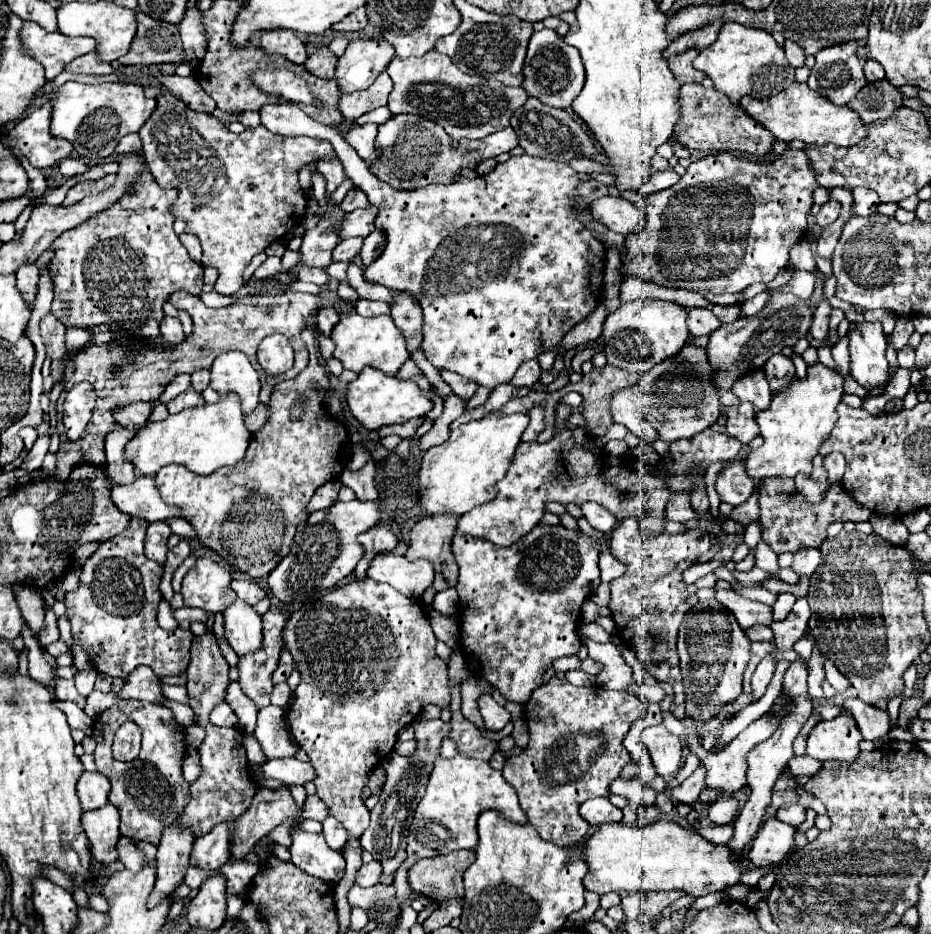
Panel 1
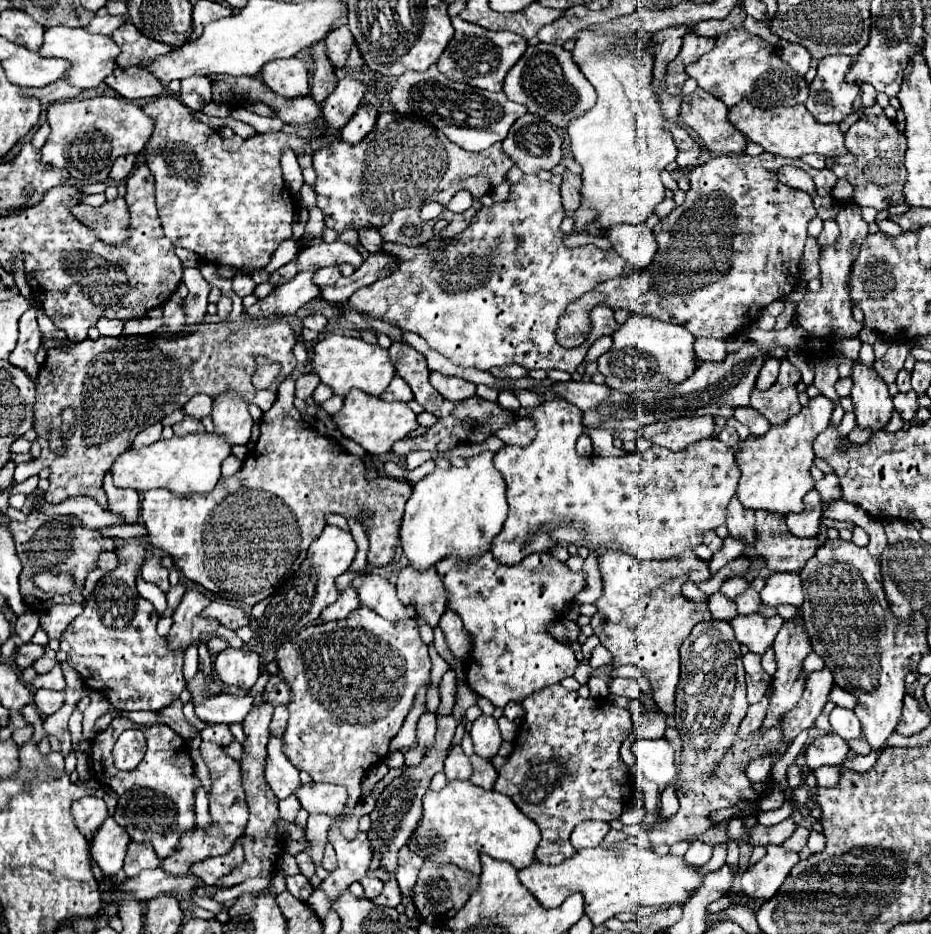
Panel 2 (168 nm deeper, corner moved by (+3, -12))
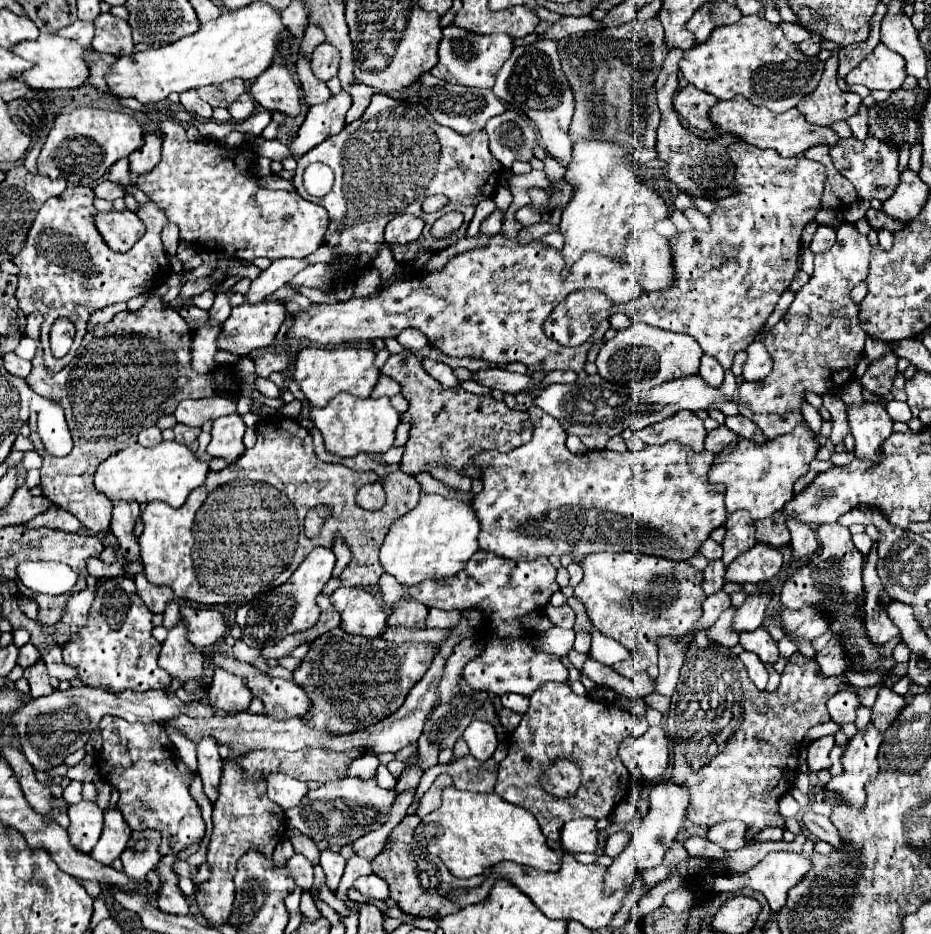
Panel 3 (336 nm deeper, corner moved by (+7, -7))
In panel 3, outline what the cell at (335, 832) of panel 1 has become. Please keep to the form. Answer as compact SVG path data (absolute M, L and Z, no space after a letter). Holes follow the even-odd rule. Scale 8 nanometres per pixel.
M327 849L327 851L321 851L321 861L319 863L321 863L323 871L325 871L327 887L331 891L335 891L339 887L339 881L341 881L343 869L345 869L345 859L339 853L333 853L331 849Z

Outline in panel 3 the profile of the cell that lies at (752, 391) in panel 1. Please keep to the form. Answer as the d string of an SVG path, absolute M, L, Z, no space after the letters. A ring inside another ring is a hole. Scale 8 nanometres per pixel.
M735 415L735 417L727 417L725 419L725 425L735 431L739 437L747 437L751 439L753 443L763 443L765 437L761 435L761 429L753 423L753 421L747 421L747 417L743 415Z

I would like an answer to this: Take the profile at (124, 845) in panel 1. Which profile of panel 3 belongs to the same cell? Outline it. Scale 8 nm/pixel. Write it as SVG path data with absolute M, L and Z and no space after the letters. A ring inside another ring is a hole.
M153 829L133 831L127 841L127 849L121 855L123 871L133 879L143 881L159 861L159 853L157 853L159 843L161 837Z

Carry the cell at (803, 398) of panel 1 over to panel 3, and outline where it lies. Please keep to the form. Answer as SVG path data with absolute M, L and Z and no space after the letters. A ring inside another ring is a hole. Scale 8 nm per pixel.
M797 425L791 433L775 437L775 441L765 441L763 445L757 445L745 437L737 437L735 447L723 449L717 455L715 465L709 469L709 481L725 485L727 511L733 513L737 509L745 509L755 521L781 511L795 495L795 481L809 471L809 463L815 459L819 449L815 437L817 435L809 425Z

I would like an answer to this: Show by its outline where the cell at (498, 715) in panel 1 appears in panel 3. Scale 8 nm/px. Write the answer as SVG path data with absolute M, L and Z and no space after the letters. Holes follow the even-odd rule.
M471 721L463 733L463 739L467 741L471 755L479 761L487 761L497 749L495 729L487 721Z

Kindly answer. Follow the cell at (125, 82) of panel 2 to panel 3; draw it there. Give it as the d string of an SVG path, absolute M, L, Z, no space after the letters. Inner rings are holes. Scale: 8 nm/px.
M91 53L89 57L87 57L87 65L89 65L89 69L91 69L91 79L89 79L89 83L93 85L93 87L97 87L97 89L101 89L103 93L111 93L109 91L109 85L107 85L107 81L105 81L105 73L107 71L111 71L111 67L115 65L115 61L117 61L117 57L115 55L101 55L101 53Z

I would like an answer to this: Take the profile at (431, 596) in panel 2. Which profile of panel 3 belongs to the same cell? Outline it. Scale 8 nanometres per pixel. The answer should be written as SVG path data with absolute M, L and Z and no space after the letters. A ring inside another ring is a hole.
M401 597L387 619L389 627L419 627L425 629L425 619L427 619L429 607L423 605L421 601L415 601L413 597Z

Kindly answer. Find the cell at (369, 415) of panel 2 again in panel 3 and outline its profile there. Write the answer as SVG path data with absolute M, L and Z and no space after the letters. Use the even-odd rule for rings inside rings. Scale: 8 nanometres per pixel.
M349 393L335 395L335 399L331 399L323 409L313 407L309 417L315 423L315 427L323 433L327 451L341 457L353 457L357 453L369 453L369 455L385 453L389 447L393 447L395 429L401 421L399 411L391 405L389 397L359 399Z

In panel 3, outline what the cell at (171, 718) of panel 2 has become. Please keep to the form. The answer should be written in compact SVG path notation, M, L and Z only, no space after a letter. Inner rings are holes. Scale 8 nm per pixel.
M201 737L195 747L197 747L197 761L199 761L197 773L203 779L205 795L209 797L209 801L215 801L221 771L223 771L223 767L221 767L223 761L217 751L217 741L213 737Z

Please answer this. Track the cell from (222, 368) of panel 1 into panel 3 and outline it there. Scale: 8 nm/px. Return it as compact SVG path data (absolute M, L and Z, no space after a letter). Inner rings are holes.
M231 413L231 415L215 419L207 453L211 457L223 457L229 463L237 461L245 451L245 445L243 445L245 429L247 427L239 413Z

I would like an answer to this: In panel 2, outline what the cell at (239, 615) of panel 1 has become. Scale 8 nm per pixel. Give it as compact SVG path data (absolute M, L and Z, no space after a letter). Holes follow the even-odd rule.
M227 648L217 656L213 668L223 684L249 692L259 678L259 656L245 648Z

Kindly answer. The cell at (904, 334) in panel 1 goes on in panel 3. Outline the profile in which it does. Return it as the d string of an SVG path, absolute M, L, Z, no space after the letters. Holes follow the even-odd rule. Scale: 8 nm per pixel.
M891 351L873 361L861 377L863 387L873 395L887 395L891 391L893 377L897 375L897 359L899 357Z

